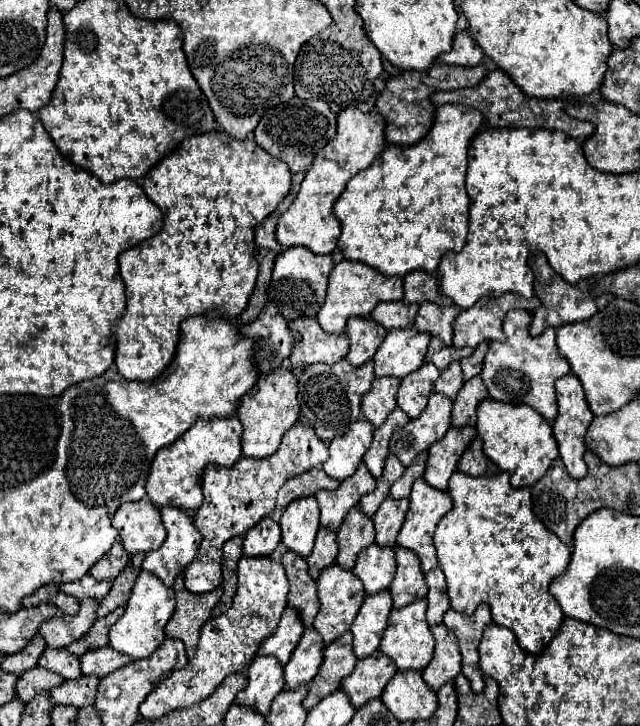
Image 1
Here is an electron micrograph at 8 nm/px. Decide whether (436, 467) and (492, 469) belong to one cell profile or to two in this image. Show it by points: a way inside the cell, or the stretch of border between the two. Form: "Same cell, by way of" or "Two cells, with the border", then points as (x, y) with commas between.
Two cells, with the border (458, 470), (458, 462), (461, 460), (463, 453), (465, 453), (465, 451), (469, 448), (469, 445), (474, 441), (474, 438), (478, 436)

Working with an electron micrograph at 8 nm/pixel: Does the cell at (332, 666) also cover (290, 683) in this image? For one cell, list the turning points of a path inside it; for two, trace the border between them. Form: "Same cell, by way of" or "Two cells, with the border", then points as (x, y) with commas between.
Two cells, with the border (309, 684), (311, 684), (315, 675), (319, 673), (325, 658), (324, 650), (326, 646)

